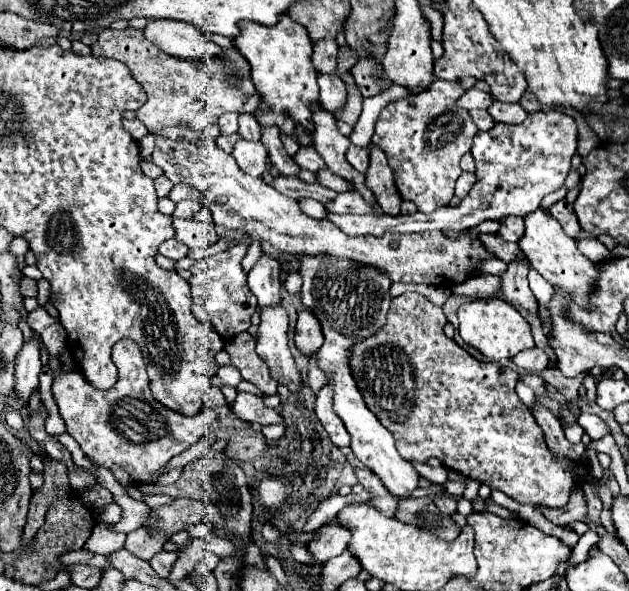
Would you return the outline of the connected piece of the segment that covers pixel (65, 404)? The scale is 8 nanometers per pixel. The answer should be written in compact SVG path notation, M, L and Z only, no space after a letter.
M124 339L116 343L112 357L120 373L116 385L110 389L94 389L80 371L60 371L56 357L50 355L54 399L62 419L66 421L66 431L80 443L84 455L110 469L122 487L158 483L160 471L168 461L194 445L216 421L216 413L212 409L204 409L196 417L184 417L158 403L148 389L146 365L134 341Z

